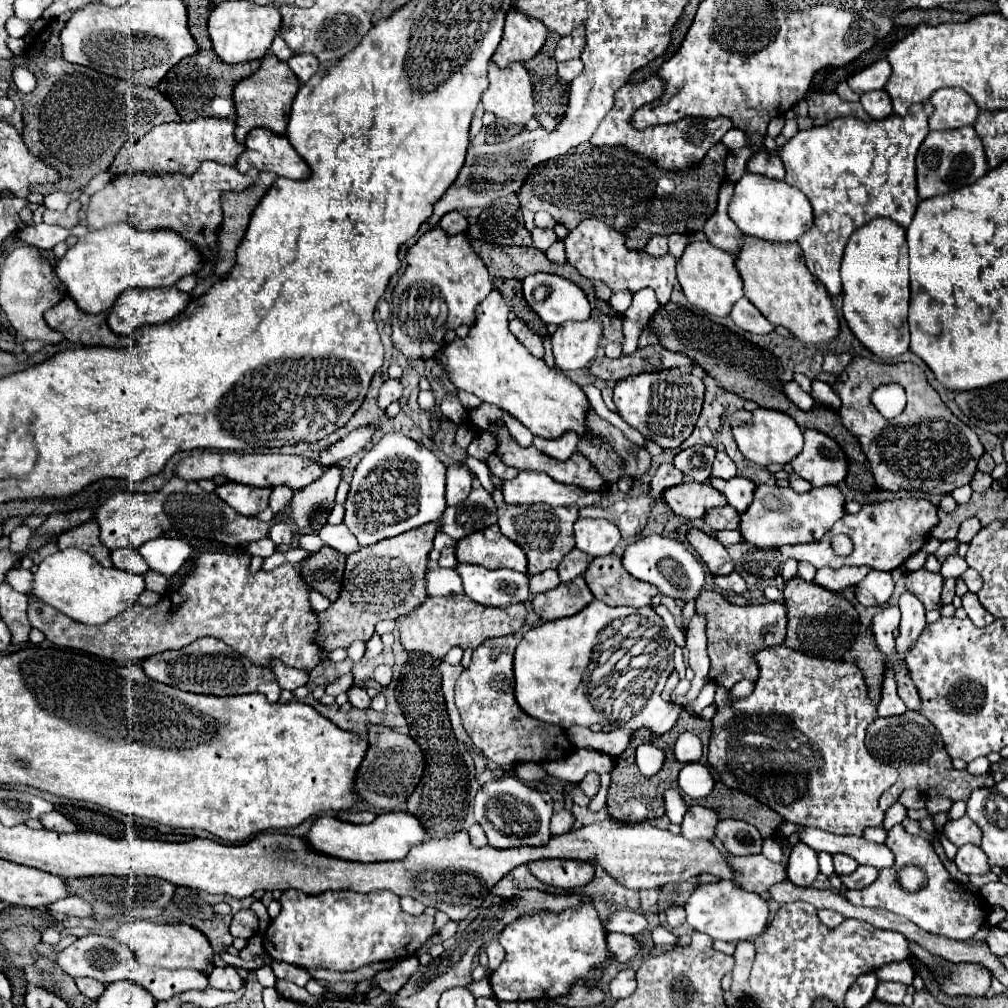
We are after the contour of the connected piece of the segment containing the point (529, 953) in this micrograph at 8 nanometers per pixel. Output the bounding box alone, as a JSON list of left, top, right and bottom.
[489,903,609,1001]

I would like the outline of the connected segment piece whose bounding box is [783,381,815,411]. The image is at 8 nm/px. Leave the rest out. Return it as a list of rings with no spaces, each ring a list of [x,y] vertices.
[[[789,381],[789,383],[785,383],[785,395],[799,407],[799,409],[803,409],[803,411],[809,411],[811,407],[813,407],[813,399],[811,399],[811,395],[809,393],[805,393],[799,385],[797,385],[797,381]]]

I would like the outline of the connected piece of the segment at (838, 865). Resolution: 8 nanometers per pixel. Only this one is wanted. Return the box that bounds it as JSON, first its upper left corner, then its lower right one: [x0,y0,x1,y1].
[833,853,859,875]

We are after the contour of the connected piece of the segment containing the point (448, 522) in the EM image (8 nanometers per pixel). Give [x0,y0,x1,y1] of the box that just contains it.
[441,479,497,541]

